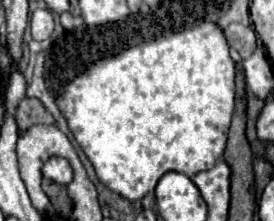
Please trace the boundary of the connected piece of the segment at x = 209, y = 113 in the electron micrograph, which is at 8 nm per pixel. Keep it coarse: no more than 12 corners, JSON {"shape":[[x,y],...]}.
{"shape":[[212,22],[56,96],[130,202],[222,158],[236,64]]}

